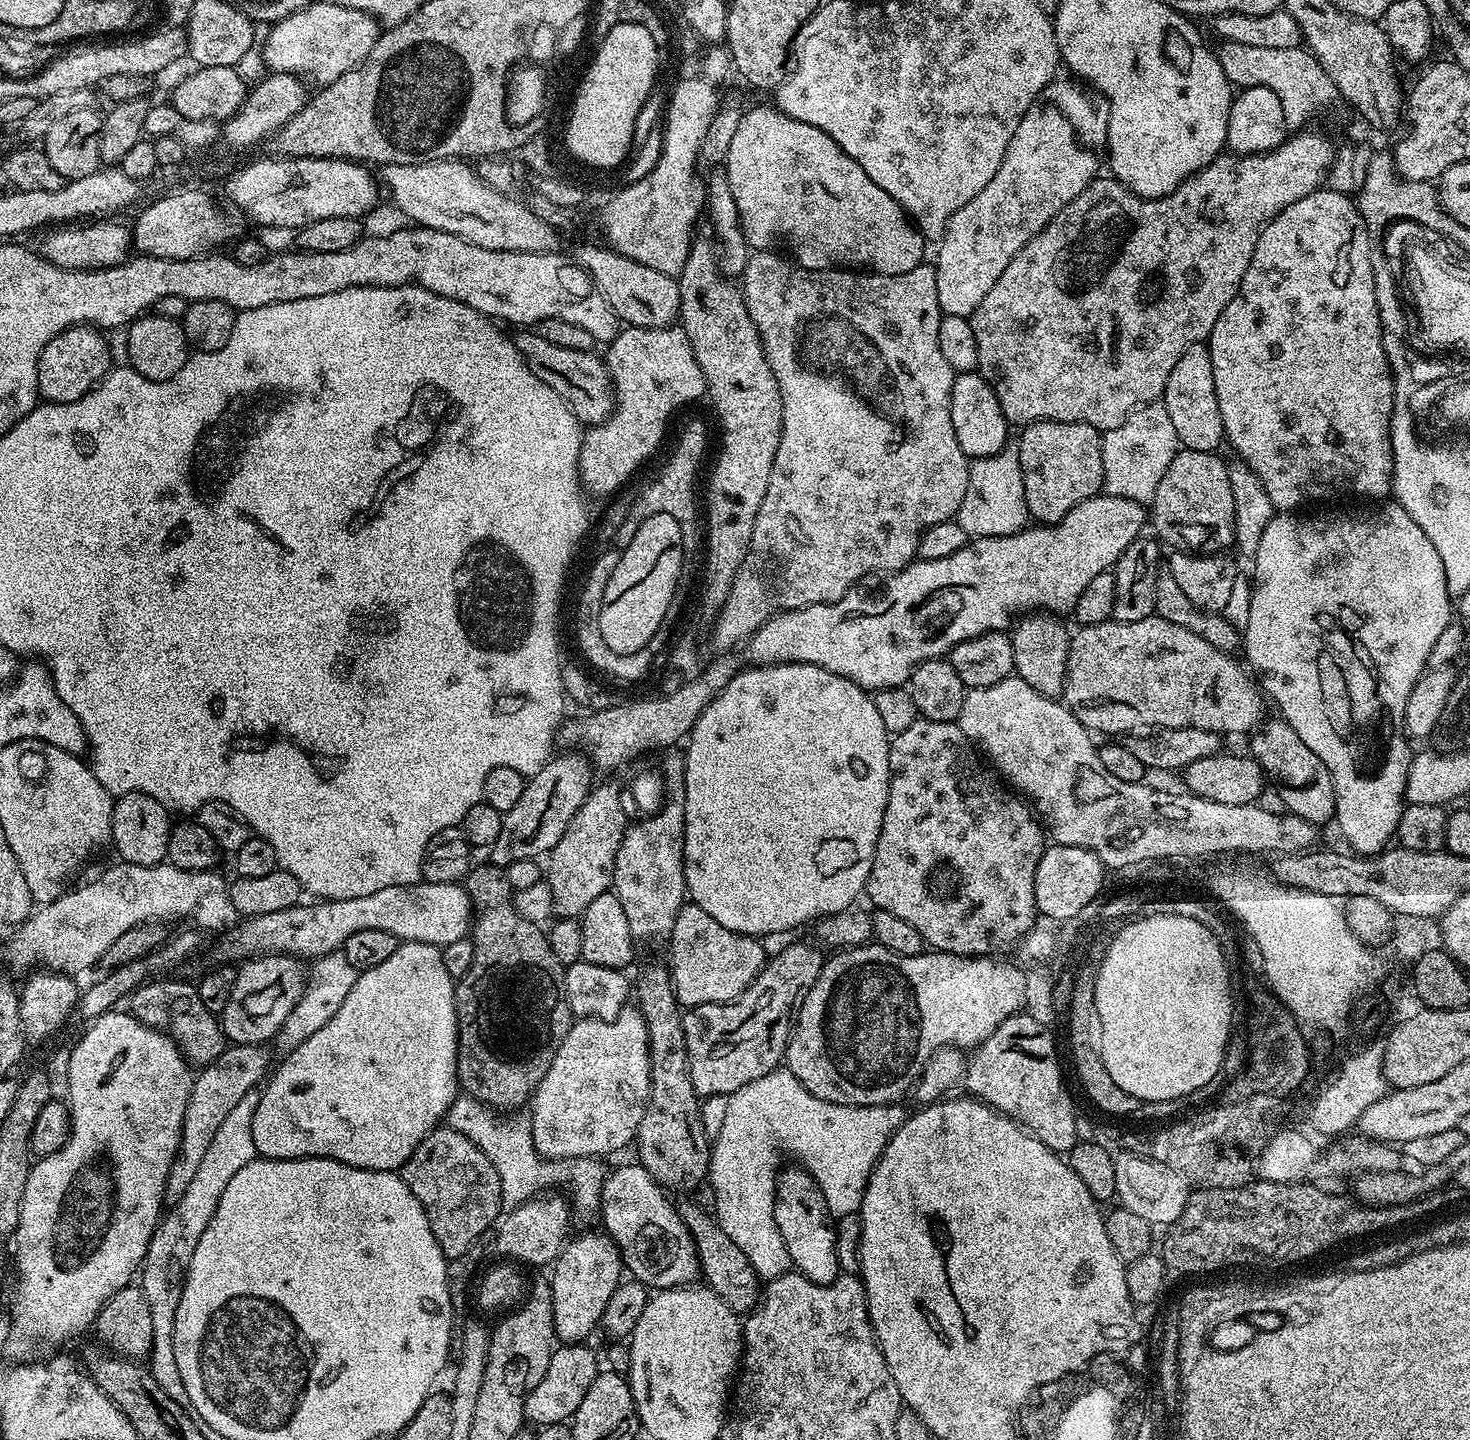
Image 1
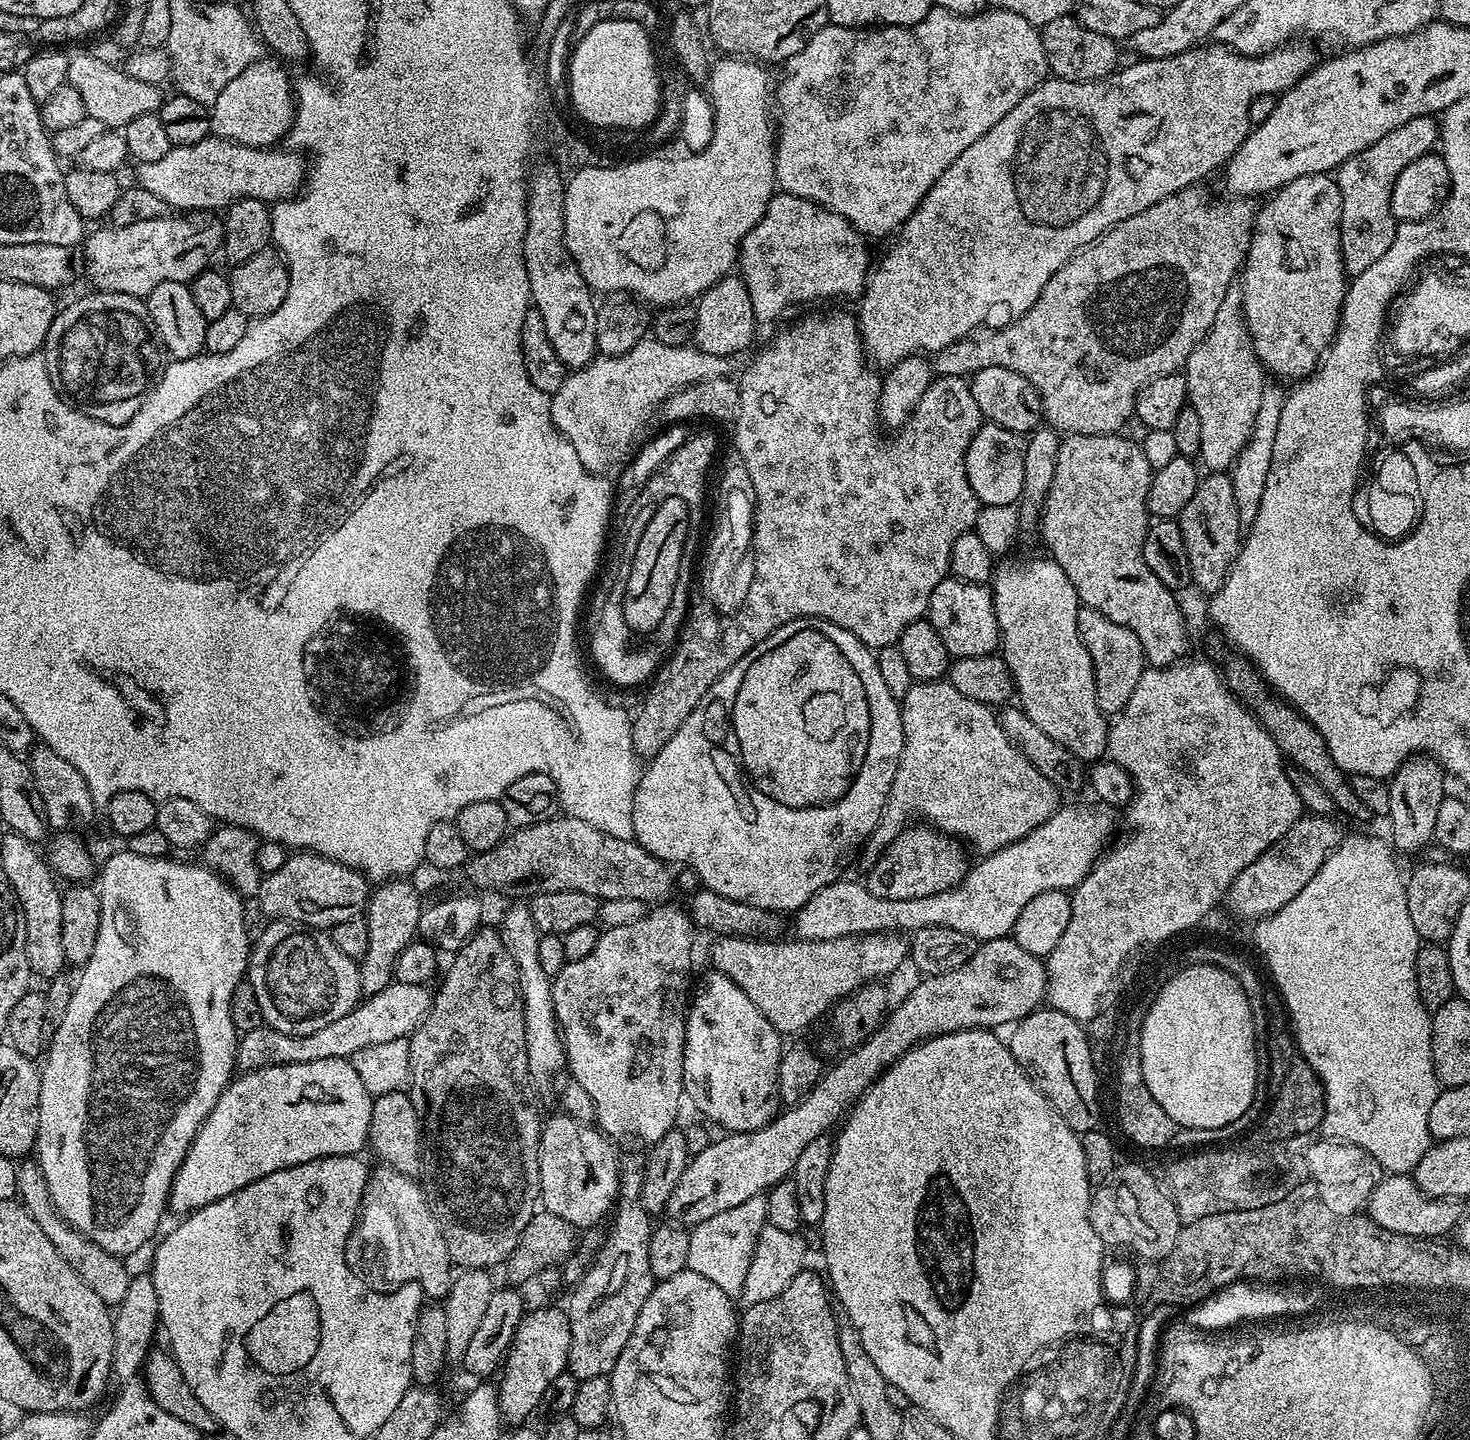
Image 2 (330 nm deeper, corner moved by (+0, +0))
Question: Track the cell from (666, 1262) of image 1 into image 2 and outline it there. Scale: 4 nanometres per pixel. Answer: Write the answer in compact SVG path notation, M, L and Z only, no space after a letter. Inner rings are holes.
M559 1114L560 1116L552 1116L543 1121L540 1129L540 1200L542 1201L543 1211L550 1214L558 1214L558 1218L566 1218L566 1222L570 1222L572 1227L577 1230L592 1230L592 1227L603 1218L604 1215L613 1211L614 1205L618 1199L618 1193L620 1191L620 1166L618 1163L618 1152L615 1152L613 1141L609 1137L605 1136L600 1131L599 1127L592 1124L584 1124L580 1120L576 1120L570 1115Z

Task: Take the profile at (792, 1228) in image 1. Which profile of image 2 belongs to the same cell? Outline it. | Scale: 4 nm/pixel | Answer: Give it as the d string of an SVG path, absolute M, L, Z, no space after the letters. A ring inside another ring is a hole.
M712 970L709 971L708 981L705 982L704 985L701 986L700 989L695 989L694 995L691 997L690 1003L686 1009L686 1019L684 1021L684 1090L687 1096L687 1099L690 1101L692 1099L692 1104L697 1108L698 1111L701 1112L702 1115L705 1116L708 1120L713 1120L716 1124L721 1124L724 1127L723 1131L725 1133L731 1134L733 1132L753 1132L754 1130L758 1130L759 1128L764 1128L766 1125L770 1124L775 1116L778 1114L778 1107L776 1108L776 1104L779 1105L781 1103L780 1099L780 1057L782 1055L782 1047L780 1048L780 1040L782 1040L781 1033L777 1032L776 1027L771 1024L770 1021L764 1017L762 1014L762 1010L758 1010L758 1006L754 1006L754 1002L750 1002L750 998L746 998L746 993L742 991L742 986L738 986L734 982L730 982L730 978L726 978L726 974L722 974L721 972Z

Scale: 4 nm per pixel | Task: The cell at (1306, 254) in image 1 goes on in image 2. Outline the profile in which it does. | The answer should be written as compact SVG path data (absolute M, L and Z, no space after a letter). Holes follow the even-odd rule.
M1310 174L1302 178L1294 178L1286 186L1276 189L1275 193L1269 195L1261 208L1254 216L1254 227L1252 230L1252 241L1248 256L1244 259L1242 275L1238 280L1240 293L1244 295L1244 317L1248 323L1248 333L1252 339L1252 345L1256 351L1256 357L1269 373L1281 376L1284 380L1299 382L1312 375L1321 363L1322 357L1327 352L1328 347L1332 345L1332 339L1336 336L1336 331L1340 325L1340 311L1344 309L1344 294L1348 290L1350 283L1349 277L1344 270L1342 262L1342 250L1340 249L1340 211L1342 210L1342 194L1340 187L1335 179L1328 174Z

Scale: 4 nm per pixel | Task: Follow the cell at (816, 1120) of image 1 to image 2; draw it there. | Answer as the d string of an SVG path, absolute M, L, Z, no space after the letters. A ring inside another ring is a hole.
M763 1195L746 1198L742 1206L734 1206L734 1210L714 1214L714 1218L706 1218L706 1222L695 1225L690 1231L690 1258L687 1271L702 1274L702 1278L710 1278L710 1282L714 1282L718 1290L722 1290L730 1297L739 1297L743 1283L746 1282L751 1259L754 1258L759 1232L766 1225L764 1202Z

